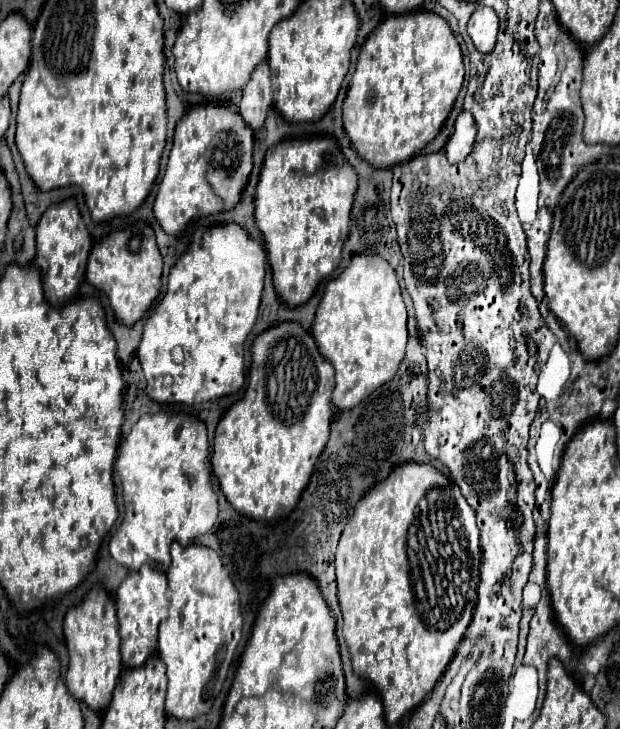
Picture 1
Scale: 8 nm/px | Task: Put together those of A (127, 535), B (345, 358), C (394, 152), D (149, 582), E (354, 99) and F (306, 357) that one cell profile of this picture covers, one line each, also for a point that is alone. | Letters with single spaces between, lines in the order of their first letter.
A
B
C E
D
F

